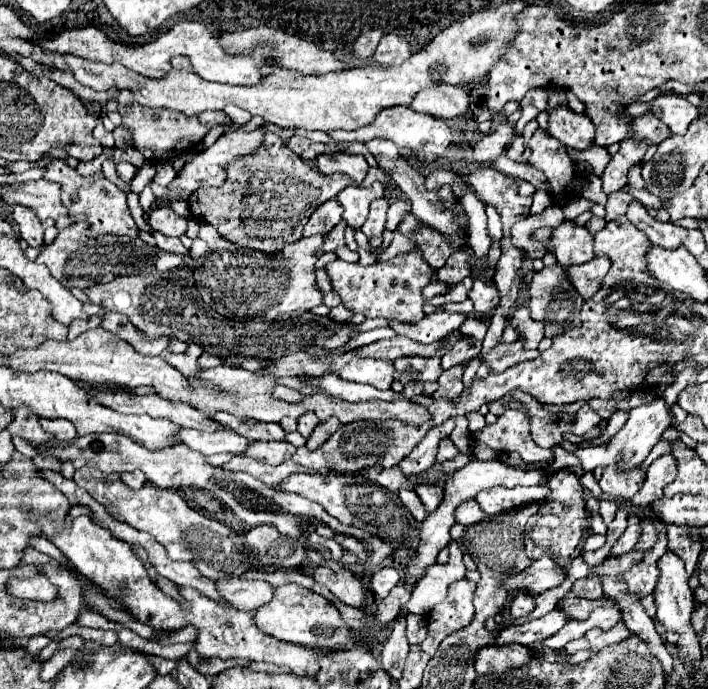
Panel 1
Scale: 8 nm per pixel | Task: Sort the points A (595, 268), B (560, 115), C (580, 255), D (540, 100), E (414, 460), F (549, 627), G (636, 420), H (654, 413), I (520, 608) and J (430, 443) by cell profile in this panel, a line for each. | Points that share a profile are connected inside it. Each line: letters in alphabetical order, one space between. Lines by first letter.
A
B
C
D
E J
F
G H
I

